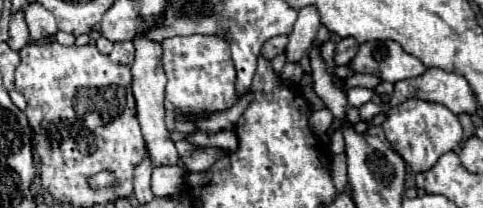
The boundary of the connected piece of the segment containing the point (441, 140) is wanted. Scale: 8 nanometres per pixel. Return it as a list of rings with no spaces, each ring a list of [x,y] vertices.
[[[415,98],[399,104],[397,108],[391,108],[387,112],[387,120],[383,124],[383,130],[385,130],[391,146],[413,168],[413,172],[429,170],[439,160],[441,154],[451,152],[459,146],[461,134],[463,134],[461,124],[451,110],[447,110],[441,104],[423,102],[423,100],[415,100]]]

